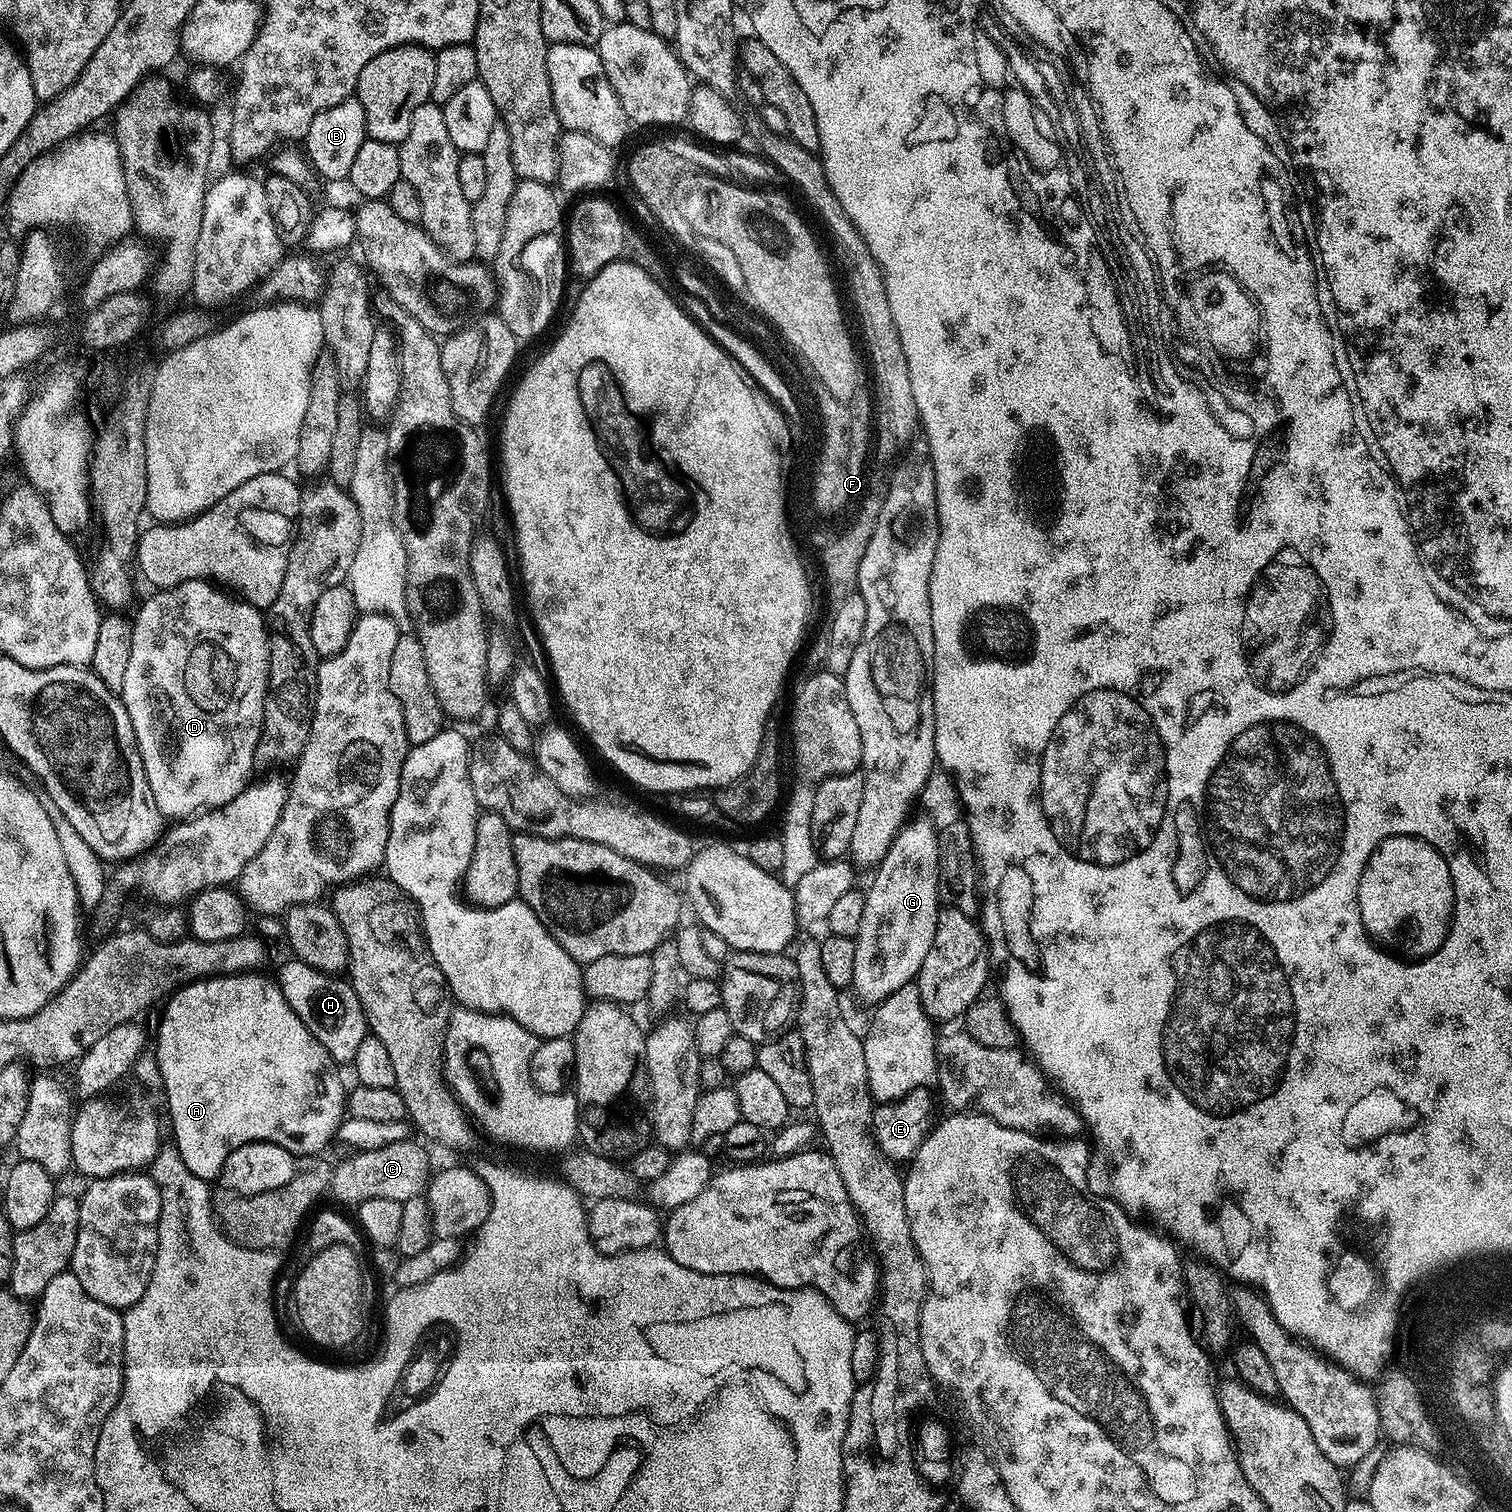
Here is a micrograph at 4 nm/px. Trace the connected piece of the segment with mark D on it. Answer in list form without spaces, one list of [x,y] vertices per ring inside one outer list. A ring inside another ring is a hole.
[[[187,580],[187,581],[186,581],[186,582],[182,582],[182,583],[181,583],[181,584],[179,584],[179,585],[178,585],[178,586],[174,586],[174,587],[173,587],[173,588],[162,588],[162,589],[159,589],[159,590],[156,590],[156,591],[153,591],[153,592],[152,592],[152,593],[151,593],[151,594],[152,594],[152,595],[153,595],[153,596],[152,596],[152,597],[150,597],[150,598],[149,598],[149,600],[148,600],[148,601],[146,601],[146,602],[145,602],[145,604],[144,604],[144,605],[142,605],[142,606],[141,606],[141,608],[140,608],[140,613],[138,613],[138,614],[137,614],[137,616],[136,616],[136,622],[135,622],[135,620],[134,620],[134,623],[133,623],[133,624],[132,624],[132,625],[131,625],[131,627],[132,627],[132,641],[131,641],[131,642],[130,642],[130,662],[129,662],[129,663],[128,663],[128,664],[127,664],[127,665],[126,665],[126,679],[125,679],[125,680],[124,680],[124,681],[123,681],[123,682],[122,682],[122,690],[121,690],[121,691],[120,691],[120,693],[118,693],[118,695],[119,695],[119,697],[120,697],[120,699],[121,699],[121,700],[123,700],[123,702],[124,702],[124,705],[125,705],[125,706],[126,706],[126,710],[127,710],[127,711],[128,711],[128,713],[129,713],[129,714],[130,714],[130,718],[131,718],[131,719],[132,719],[132,725],[133,725],[133,726],[134,726],[134,734],[135,734],[135,735],[136,735],[136,741],[137,741],[137,742],[138,742],[138,750],[139,750],[139,751],[140,751],[140,753],[141,753],[141,754],[142,754],[142,766],[143,766],[143,767],[144,767],[144,769],[145,769],[145,770],[146,770],[146,782],[150,782],[150,794],[154,794],[154,802],[155,802],[155,803],[156,803],[156,805],[157,805],[157,806],[158,806],[158,810],[159,810],[159,811],[160,811],[160,815],[161,815],[161,816],[163,816],[163,817],[165,817],[165,818],[171,818],[171,816],[173,816],[173,817],[172,817],[172,818],[171,818],[171,819],[172,819],[172,820],[173,820],[173,821],[176,821],[176,822],[179,822],[179,821],[181,821],[181,820],[183,820],[183,819],[185,819],[185,818],[191,818],[191,817],[193,817],[193,816],[195,816],[195,815],[197,815],[197,814],[199,814],[199,813],[201,813],[201,812],[207,812],[207,811],[208,811],[208,809],[210,809],[210,808],[221,808],[221,806],[222,806],[222,805],[224,805],[224,804],[225,804],[225,803],[226,803],[226,802],[230,802],[230,801],[231,801],[231,800],[233,800],[233,799],[234,799],[234,798],[238,798],[238,794],[242,794],[242,790],[243,790],[243,789],[244,789],[244,788],[247,788],[247,787],[248,787],[248,785],[249,785],[249,783],[250,783],[250,781],[251,781],[251,780],[252,780],[252,779],[253,779],[253,776],[252,776],[252,763],[254,763],[254,762],[255,762],[255,760],[256,760],[256,752],[257,752],[257,756],[258,756],[258,749],[259,749],[259,748],[260,748],[260,733],[261,733],[261,732],[263,732],[263,731],[264,731],[264,695],[266,695],[266,693],[268,693],[268,629],[267,629],[267,627],[266,627],[266,616],[265,616],[265,613],[264,613],[264,612],[263,612],[263,611],[261,611],[261,609],[258,609],[258,608],[256,608],[256,607],[254,607],[254,606],[253,606],[253,604],[250,604],[250,603],[248,603],[248,601],[247,601],[247,600],[242,600],[242,599],[239,599],[239,598],[237,598],[237,597],[236,597],[236,596],[235,596],[235,595],[232,595],[232,594],[229,594],[229,593],[228,593],[228,592],[227,592],[227,591],[224,591],[224,590],[221,590],[221,589],[220,589],[220,588],[219,588],[219,587],[217,587],[217,585],[216,585],[216,584],[215,584],[215,583],[212,583],[212,582],[209,582],[209,581],[207,581],[207,580]]]

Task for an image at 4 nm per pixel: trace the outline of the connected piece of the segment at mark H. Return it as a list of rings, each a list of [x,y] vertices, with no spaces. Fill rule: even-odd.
[[[288,958],[281,966],[278,983],[286,1002],[290,1002],[290,1010],[302,1018],[310,1034],[322,1042],[333,1061],[337,1065],[351,1065],[358,1054],[358,1046],[362,1046],[370,1034],[358,994],[354,994],[351,983],[344,978],[333,978],[322,970],[314,970],[314,966],[306,966],[306,962],[295,958]]]

